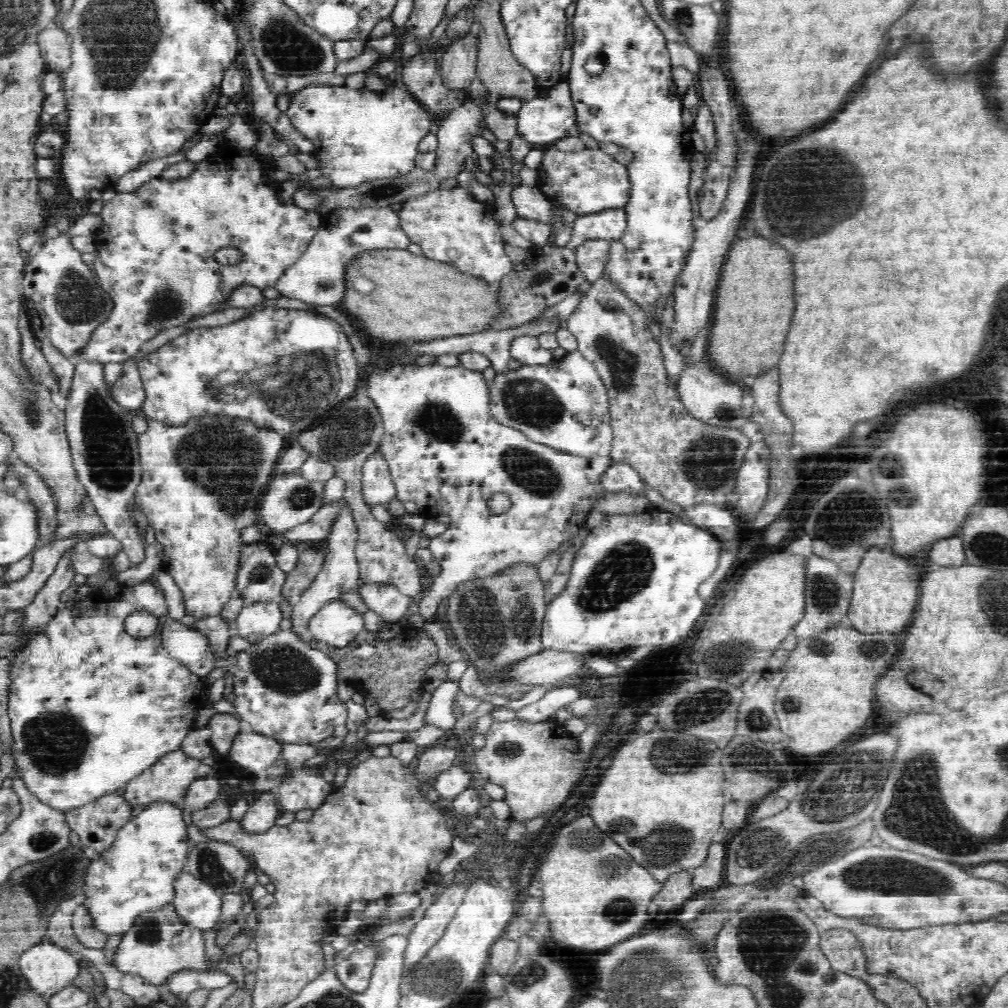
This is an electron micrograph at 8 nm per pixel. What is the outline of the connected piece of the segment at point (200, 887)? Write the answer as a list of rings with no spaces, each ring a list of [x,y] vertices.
[[[182,869],[172,878],[172,893],[175,911],[185,923],[200,932],[220,926],[221,897],[210,884]]]

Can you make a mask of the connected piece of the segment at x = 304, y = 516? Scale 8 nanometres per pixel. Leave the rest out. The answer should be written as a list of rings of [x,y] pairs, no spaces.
[[[300,471],[288,474],[276,474],[270,483],[263,498],[260,515],[263,516],[262,524],[268,532],[284,534],[296,526],[310,522],[314,514],[324,506],[326,502],[326,480],[308,480]]]

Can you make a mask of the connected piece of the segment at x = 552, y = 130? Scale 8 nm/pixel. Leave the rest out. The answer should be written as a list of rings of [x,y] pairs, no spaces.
[[[562,80],[549,88],[545,98],[536,96],[523,102],[518,111],[518,131],[534,144],[548,144],[566,137],[572,128],[576,128],[577,118],[578,113],[569,91],[569,84]]]

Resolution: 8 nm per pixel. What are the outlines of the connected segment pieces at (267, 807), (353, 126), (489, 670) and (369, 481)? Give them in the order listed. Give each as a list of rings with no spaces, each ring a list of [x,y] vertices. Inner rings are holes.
[[[266,792],[252,806],[242,814],[240,826],[250,834],[266,832],[276,824],[276,818],[281,814],[282,809],[276,803],[276,796]]]
[[[397,81],[394,87],[381,93],[366,87],[349,88],[345,84],[310,83],[295,92],[285,112],[297,132],[311,142],[313,149],[310,153],[318,160],[318,168],[337,188],[356,187],[373,178],[396,176],[409,171],[419,153],[418,143],[430,126],[426,108]]]
[[[516,566],[502,576],[464,581],[448,596],[446,625],[452,644],[465,650],[479,680],[489,691],[494,686],[502,690],[503,685],[514,684],[504,679],[510,678],[518,662],[547,649],[541,641],[547,608],[543,583],[536,567]]]
[[[376,452],[363,466],[361,495],[370,510],[385,507],[397,496],[393,477],[380,452]]]

